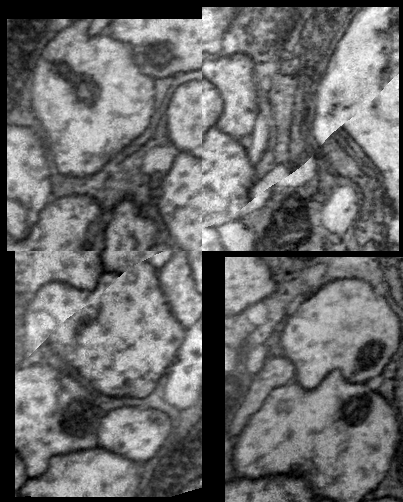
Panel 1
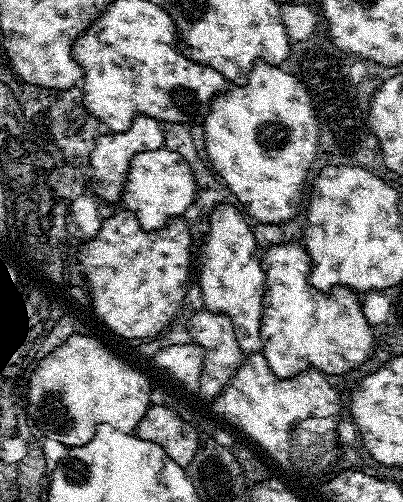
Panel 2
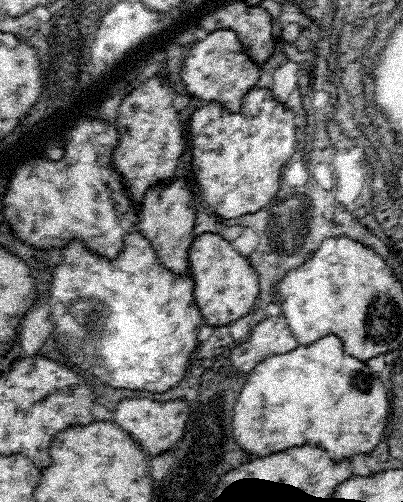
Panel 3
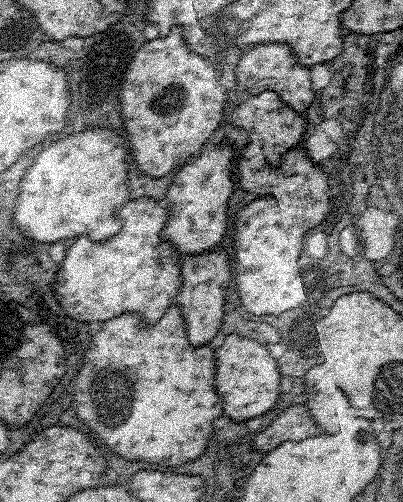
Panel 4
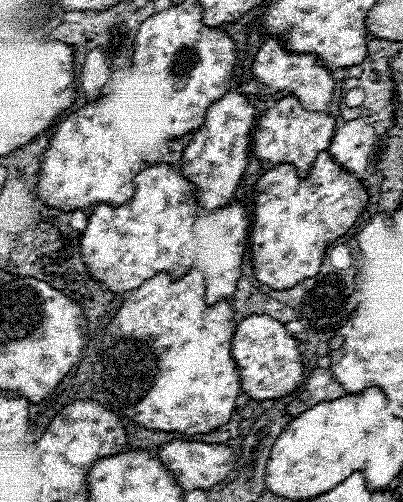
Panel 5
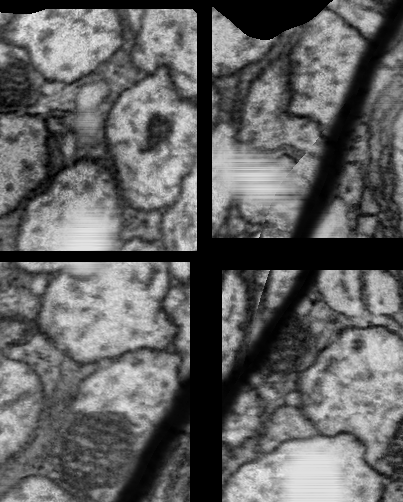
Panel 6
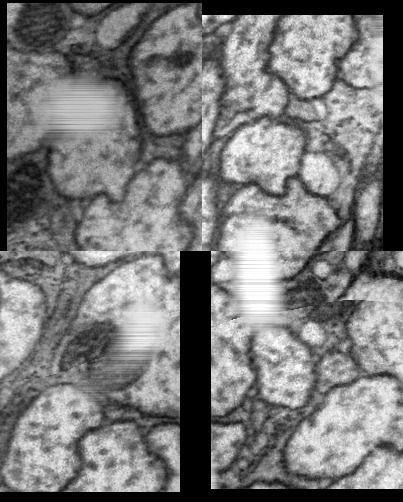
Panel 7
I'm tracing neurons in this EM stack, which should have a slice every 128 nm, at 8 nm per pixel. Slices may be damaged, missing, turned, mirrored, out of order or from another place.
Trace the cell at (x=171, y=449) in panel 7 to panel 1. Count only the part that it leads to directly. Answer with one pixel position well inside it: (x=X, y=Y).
(x=137, y=434)

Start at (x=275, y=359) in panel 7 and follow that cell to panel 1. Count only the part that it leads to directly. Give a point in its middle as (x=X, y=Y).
(x=232, y=277)

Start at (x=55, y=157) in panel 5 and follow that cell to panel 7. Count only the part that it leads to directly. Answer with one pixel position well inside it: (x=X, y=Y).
(x=96, y=155)

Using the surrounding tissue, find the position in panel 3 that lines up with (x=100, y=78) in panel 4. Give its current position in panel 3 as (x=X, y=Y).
(x=75, y=46)

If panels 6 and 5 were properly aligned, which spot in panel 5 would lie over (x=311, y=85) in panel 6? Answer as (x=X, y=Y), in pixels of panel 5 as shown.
(x=320, y=17)

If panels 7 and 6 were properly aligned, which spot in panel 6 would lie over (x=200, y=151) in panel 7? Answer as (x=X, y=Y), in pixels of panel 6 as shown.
(x=188, y=220)

